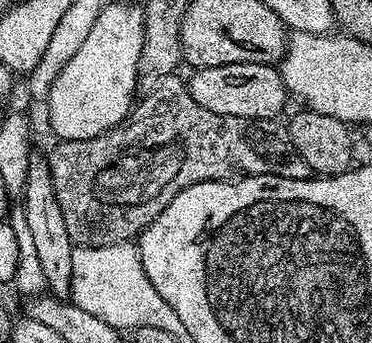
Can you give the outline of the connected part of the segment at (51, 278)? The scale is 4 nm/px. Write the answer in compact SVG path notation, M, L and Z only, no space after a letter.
M32 156L28 163L28 175L21 194L21 208L26 222L29 223L30 234L33 235L34 249L41 263L42 274L47 284L46 292L52 297L70 298L73 283L73 259L71 251L73 242L69 239L69 231L65 231L65 215L61 215L61 203L57 203L57 195L53 187L51 165L48 160Z

